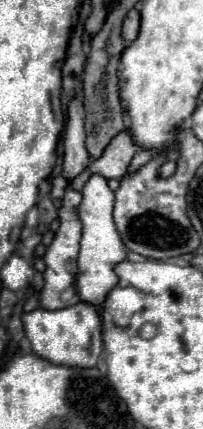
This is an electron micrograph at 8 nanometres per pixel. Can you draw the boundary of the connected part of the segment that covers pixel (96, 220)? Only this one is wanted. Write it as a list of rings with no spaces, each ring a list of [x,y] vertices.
[[[92,174],[82,190],[82,202],[78,206],[78,218],[82,222],[82,240],[78,254],[78,276],[76,288],[82,302],[100,308],[108,296],[108,292],[118,284],[118,276],[114,266],[126,258],[126,246],[116,232],[114,220],[114,192],[108,188],[108,180],[100,174]]]

